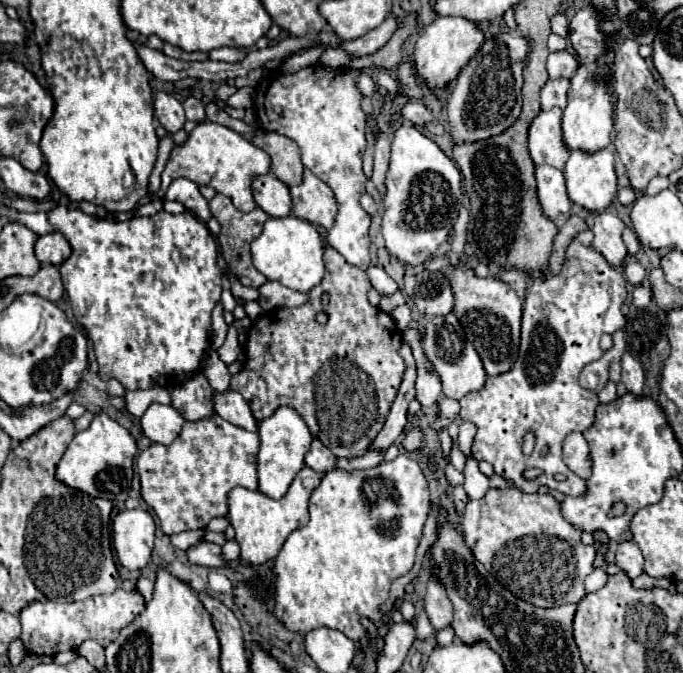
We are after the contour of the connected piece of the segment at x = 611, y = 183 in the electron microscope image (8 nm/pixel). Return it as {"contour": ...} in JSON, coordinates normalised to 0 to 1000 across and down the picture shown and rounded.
{"contour":[[[889,218],[886,224],[874,224],[874,230],[857,230],[854,224],[836,224],[830,242],[827,242],[827,275],[830,275],[830,290],[839,305],[857,311],[857,314],[886,314],[892,302],[898,299],[903,287],[903,260],[900,260],[900,224]]]}

